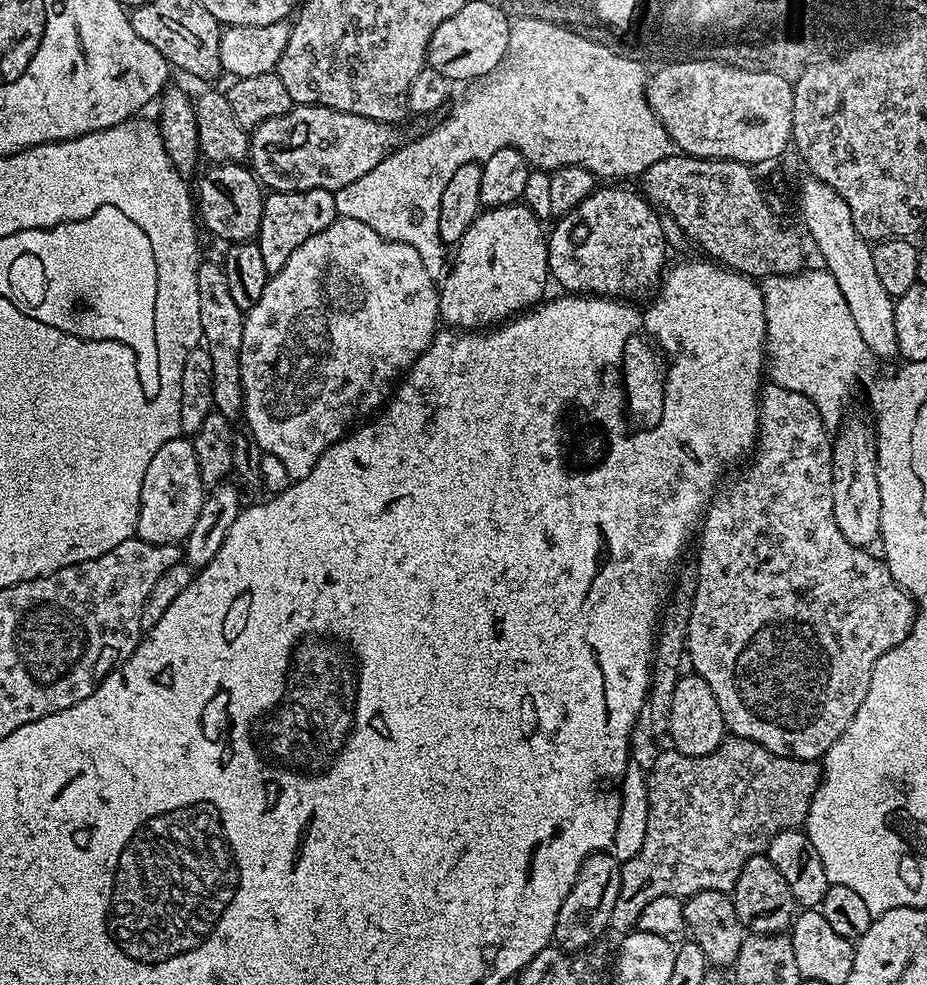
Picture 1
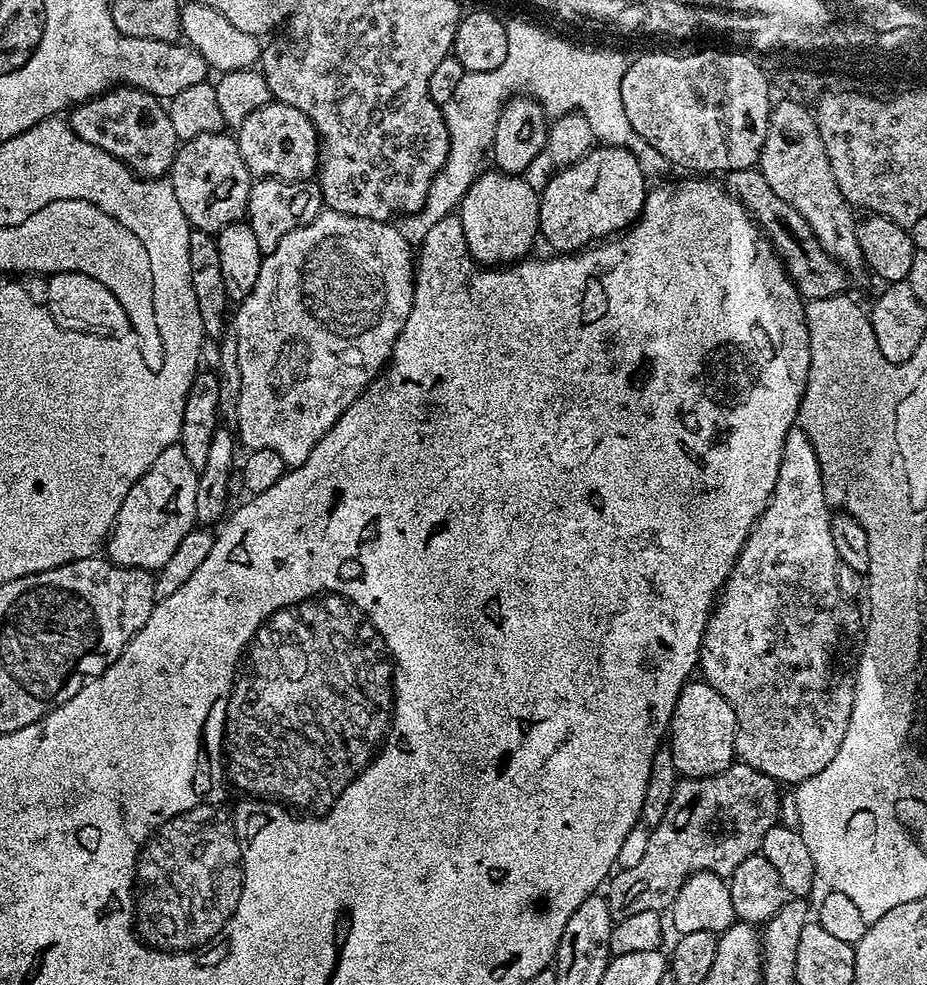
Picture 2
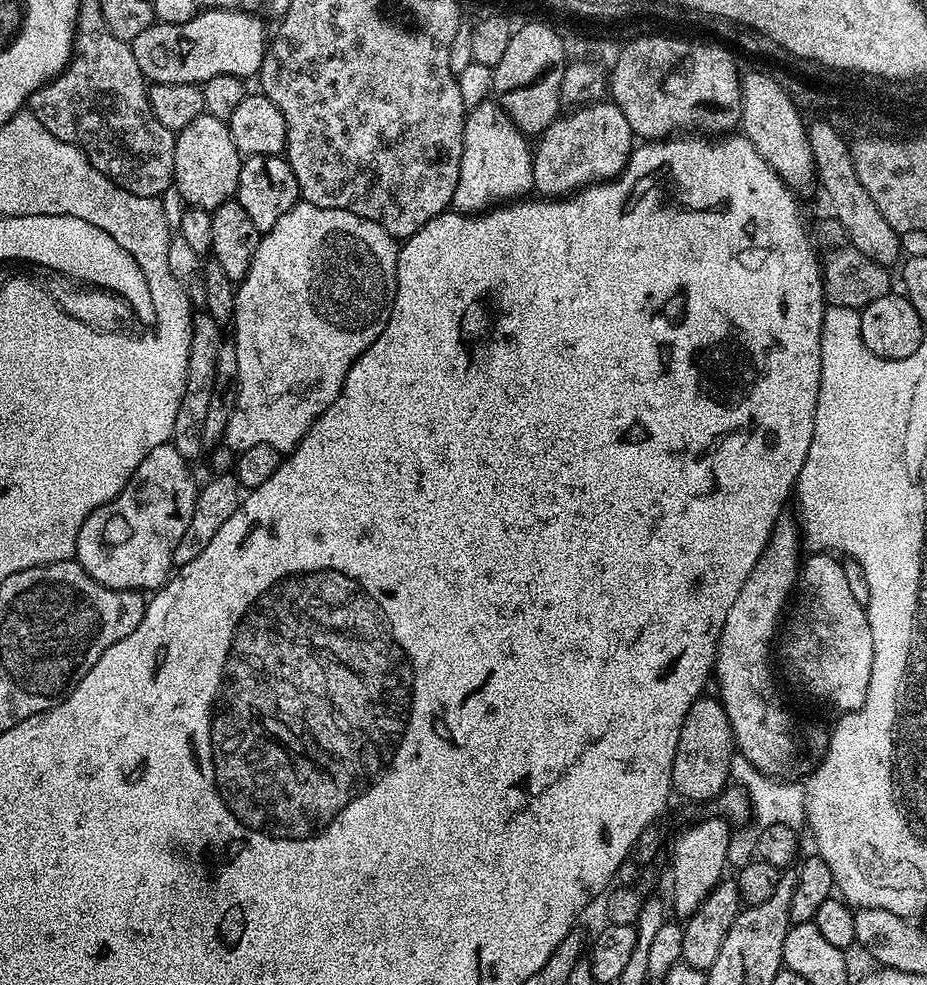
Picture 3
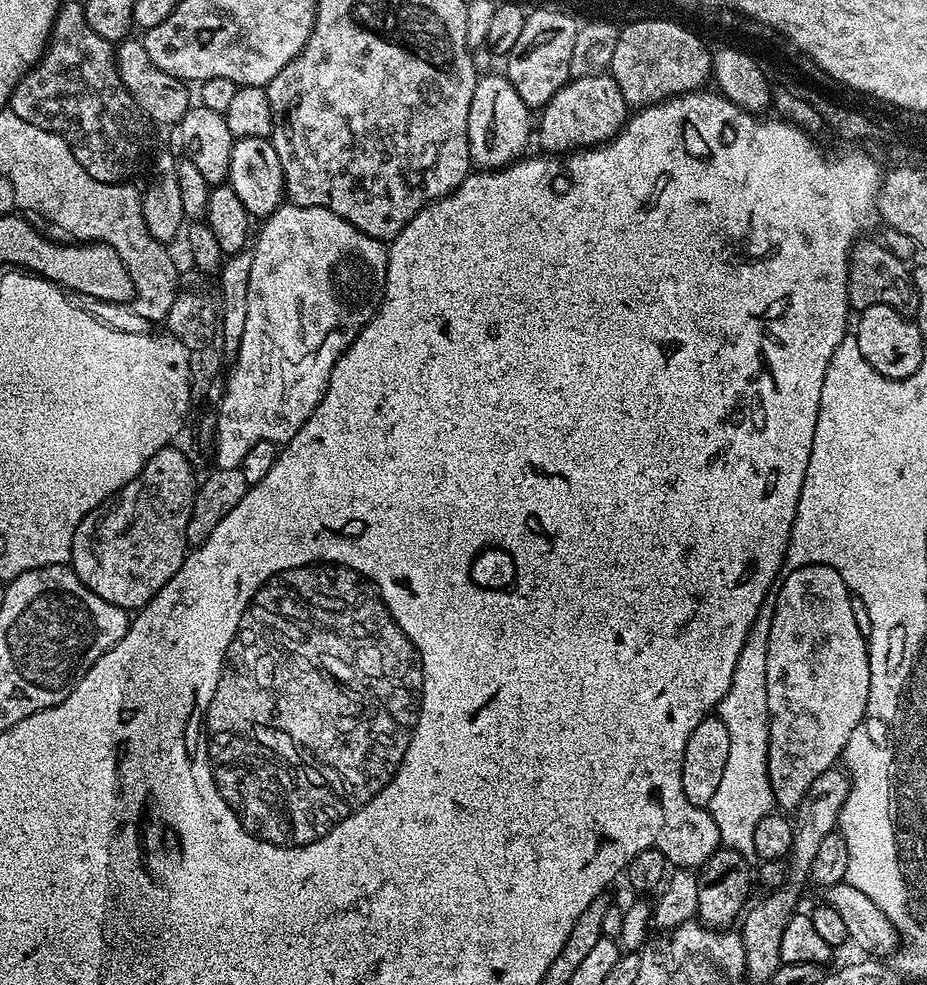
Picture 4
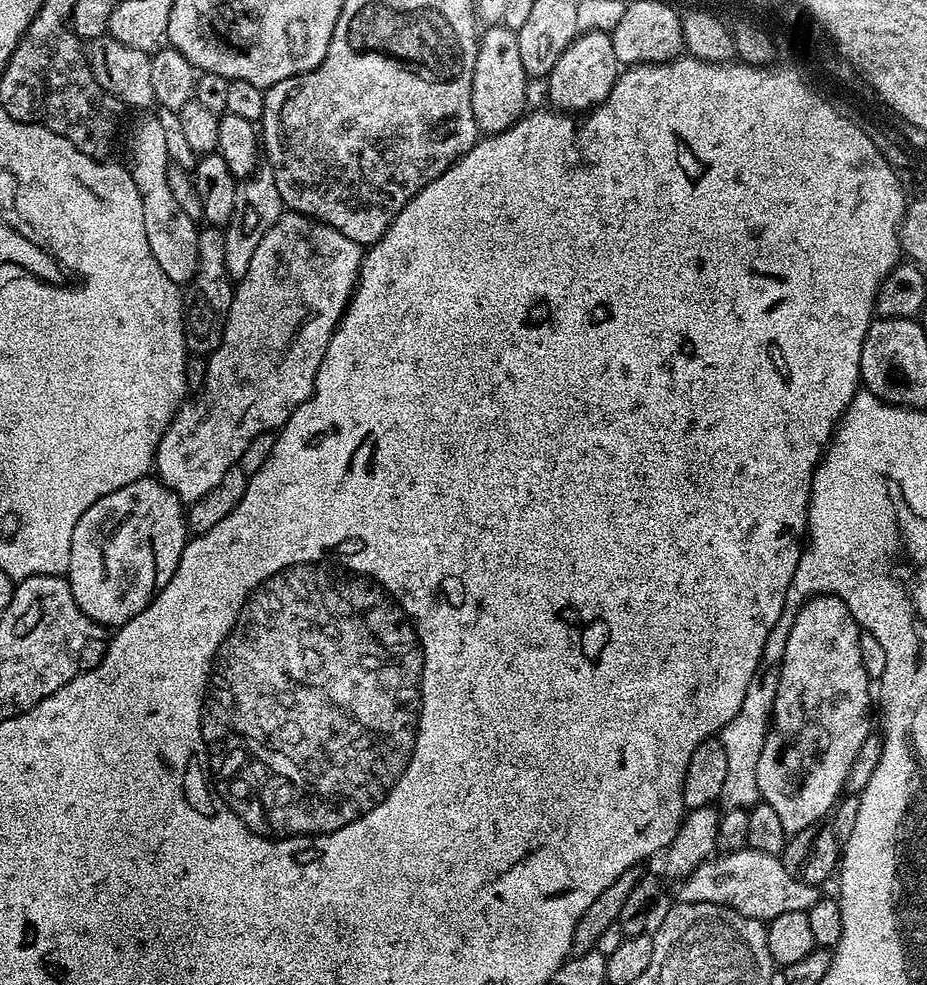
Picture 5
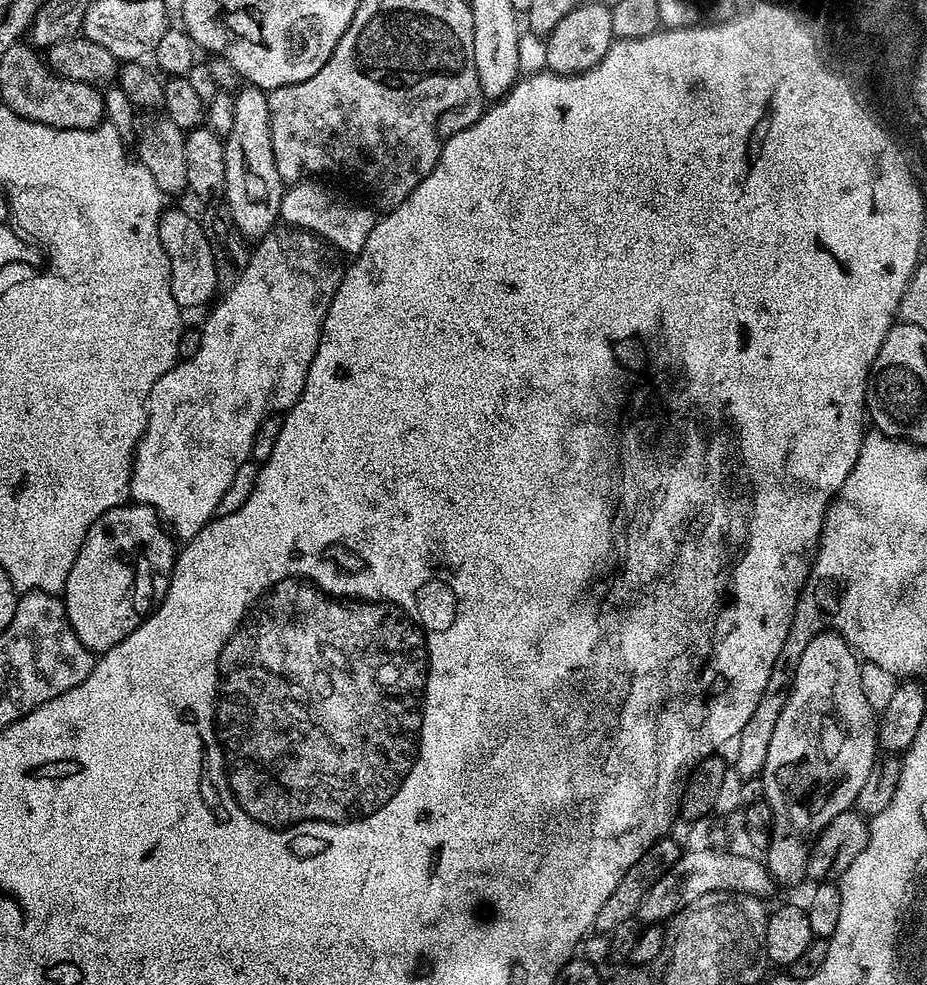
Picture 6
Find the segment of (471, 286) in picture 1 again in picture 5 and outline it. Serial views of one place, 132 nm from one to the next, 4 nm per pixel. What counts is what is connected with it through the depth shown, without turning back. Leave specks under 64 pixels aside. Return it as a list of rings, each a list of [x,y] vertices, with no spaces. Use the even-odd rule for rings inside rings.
[[[505,26],[483,29],[476,45],[474,78],[472,79],[472,105],[477,129],[484,134],[504,132],[526,112],[526,86],[529,77],[518,55],[516,32]]]

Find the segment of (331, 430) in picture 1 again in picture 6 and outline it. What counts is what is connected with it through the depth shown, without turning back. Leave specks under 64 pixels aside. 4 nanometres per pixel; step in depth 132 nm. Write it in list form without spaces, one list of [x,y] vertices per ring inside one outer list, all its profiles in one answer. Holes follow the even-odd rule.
[[[276,226],[261,237],[255,246],[257,248],[251,249],[248,265],[240,269],[240,277],[234,282],[234,286],[223,293],[224,297],[221,295],[215,301],[216,309],[209,314],[208,321],[202,324],[201,346],[198,354],[189,360],[180,360],[166,374],[162,374],[158,382],[154,382],[154,390],[150,390],[148,399],[148,425],[136,444],[136,453],[132,455],[132,477],[128,487],[131,499],[135,503],[153,508],[160,515],[169,533],[180,542],[193,540],[214,519],[218,502],[222,502],[222,494],[230,490],[230,481],[233,480],[238,466],[249,463],[254,434],[258,434],[258,426],[262,426],[267,416],[283,414],[300,400],[302,386],[306,386],[306,374],[310,370],[310,362],[314,362],[314,354],[320,345],[324,316],[330,310],[330,302],[340,285],[342,264],[336,261],[337,253],[327,240],[321,240],[312,232],[291,226]]]

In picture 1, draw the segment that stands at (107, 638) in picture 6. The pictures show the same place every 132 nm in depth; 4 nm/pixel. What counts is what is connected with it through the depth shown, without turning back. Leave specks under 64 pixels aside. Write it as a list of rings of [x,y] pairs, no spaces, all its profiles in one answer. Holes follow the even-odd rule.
[[[191,439],[166,442],[166,446],[150,458],[146,478],[142,478],[136,536],[151,544],[180,544],[187,540],[205,495],[206,489],[198,474],[198,454],[194,454]]]

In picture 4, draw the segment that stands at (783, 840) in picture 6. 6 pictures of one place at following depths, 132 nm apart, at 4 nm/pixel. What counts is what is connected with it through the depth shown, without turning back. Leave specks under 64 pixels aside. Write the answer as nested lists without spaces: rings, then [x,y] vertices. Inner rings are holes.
[[[811,564],[801,568],[791,569],[787,573],[789,576],[783,577],[779,585],[780,597],[776,600],[776,613],[772,616],[772,625],[766,629],[768,638],[768,649],[766,650],[766,702],[768,703],[768,779],[766,781],[771,799],[777,800],[779,807],[784,810],[796,810],[803,803],[812,783],[827,768],[833,767],[843,757],[846,742],[850,742],[850,734],[868,715],[868,699],[870,698],[870,662],[868,661],[868,642],[861,631],[858,630],[857,623],[854,622],[854,610],[850,602],[854,599],[844,579],[834,570],[825,564]]]

